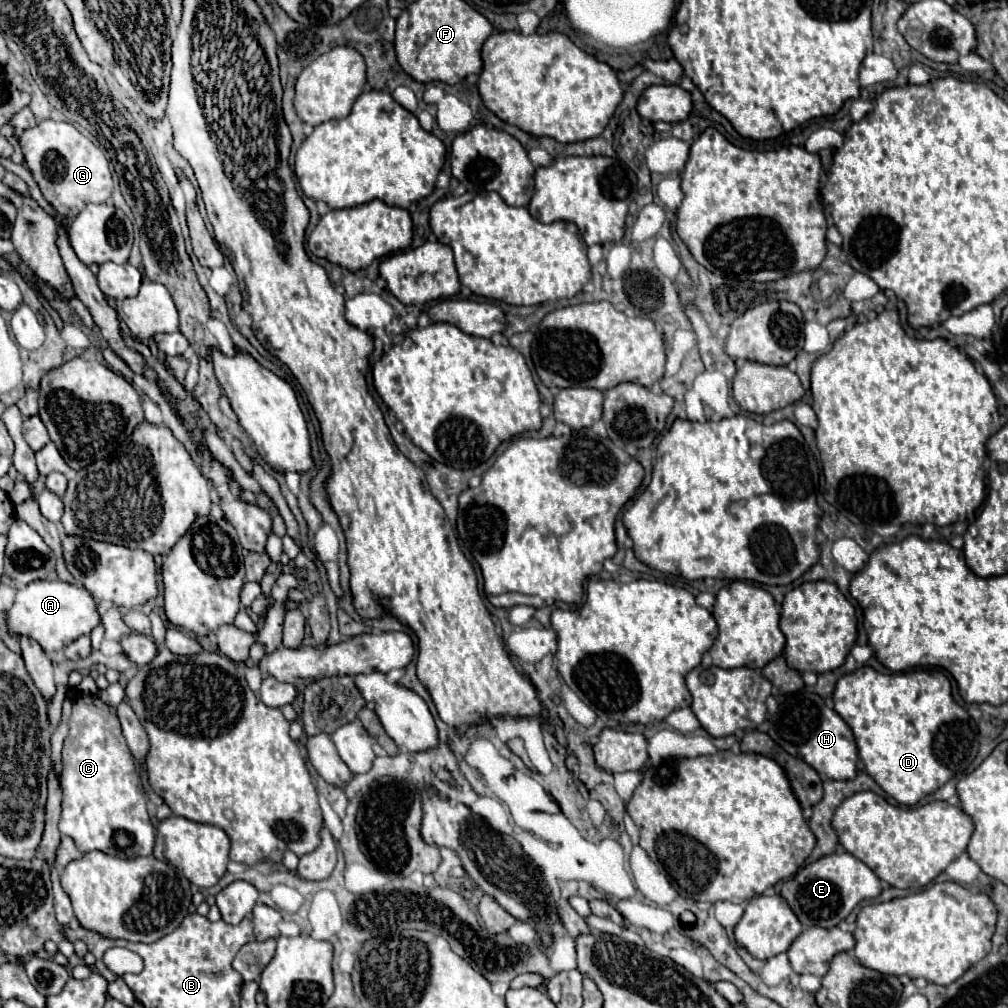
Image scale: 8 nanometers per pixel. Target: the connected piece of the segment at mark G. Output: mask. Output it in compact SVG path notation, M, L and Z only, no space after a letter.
M44 119L36 127L26 129L18 143L22 147L26 167L34 175L46 201L64 217L74 219L88 203L106 203L112 195L114 181L104 153L84 137L72 123Z

